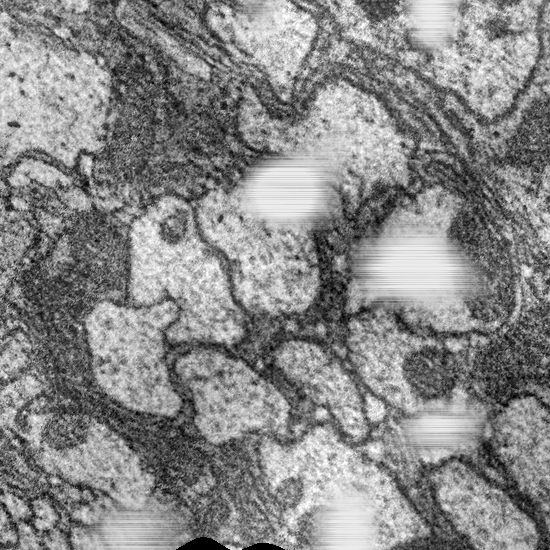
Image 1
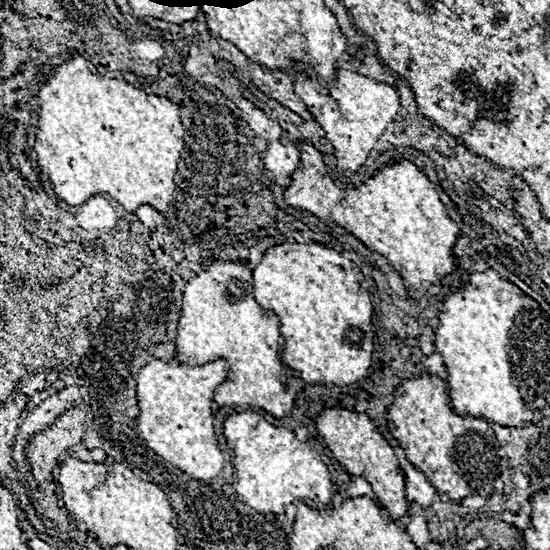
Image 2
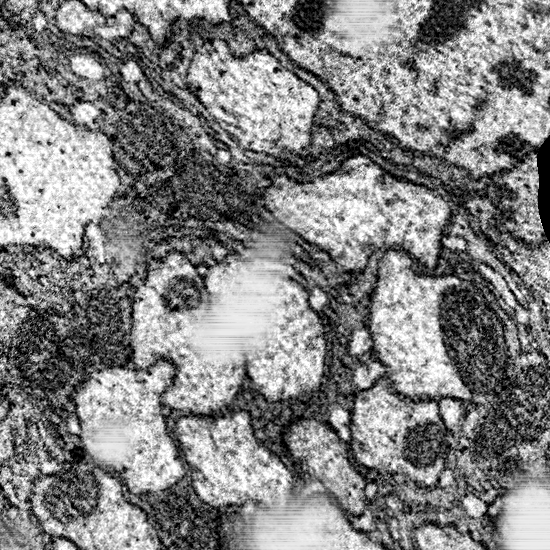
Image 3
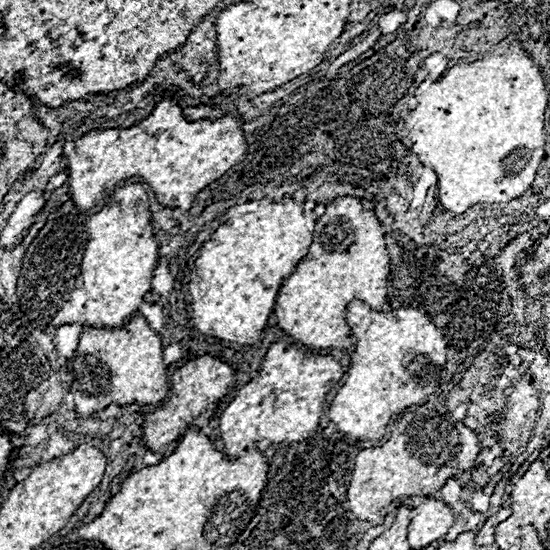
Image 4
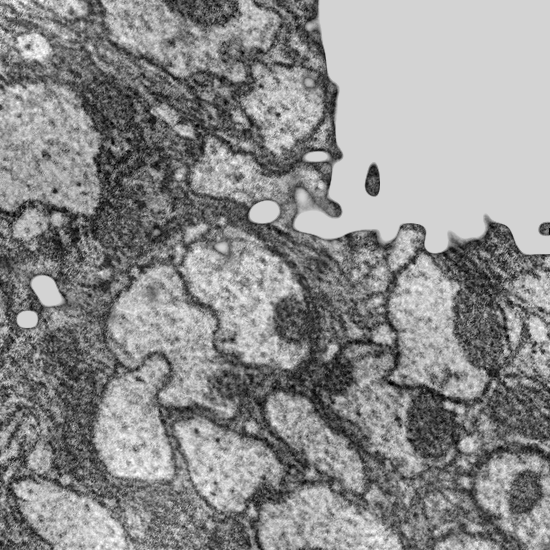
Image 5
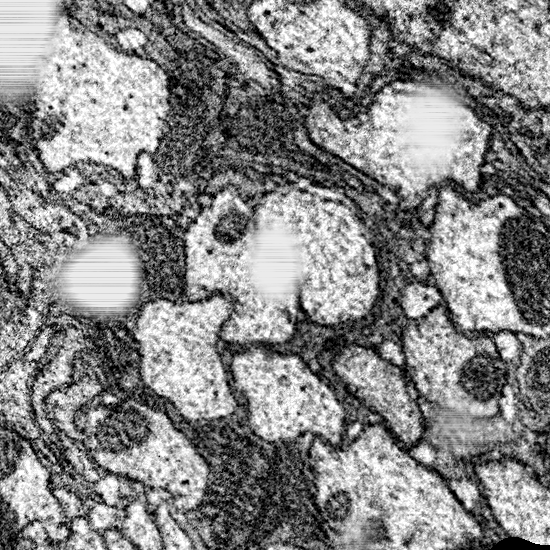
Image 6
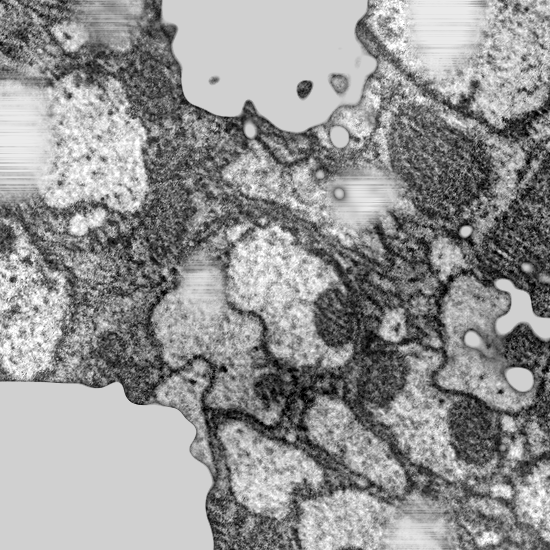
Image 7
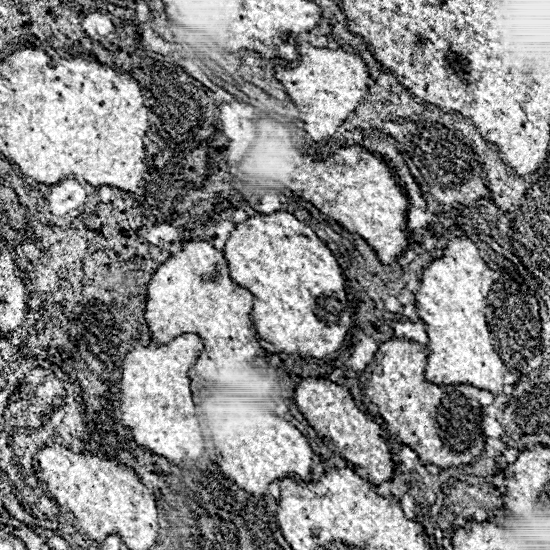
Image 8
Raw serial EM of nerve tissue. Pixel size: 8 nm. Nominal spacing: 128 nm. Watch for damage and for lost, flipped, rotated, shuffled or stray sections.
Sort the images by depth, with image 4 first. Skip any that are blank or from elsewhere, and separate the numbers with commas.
4, 3, 6, 1, 2, 8, 5, 7

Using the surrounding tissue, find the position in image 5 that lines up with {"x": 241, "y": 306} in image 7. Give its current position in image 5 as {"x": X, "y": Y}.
{"x": 195, "y": 304}

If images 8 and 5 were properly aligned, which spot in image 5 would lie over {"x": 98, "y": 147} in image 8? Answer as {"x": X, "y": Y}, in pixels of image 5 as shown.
{"x": 53, "y": 175}

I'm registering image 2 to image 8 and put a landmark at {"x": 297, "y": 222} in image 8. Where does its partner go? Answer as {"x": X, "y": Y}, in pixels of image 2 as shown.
{"x": 327, "y": 249}

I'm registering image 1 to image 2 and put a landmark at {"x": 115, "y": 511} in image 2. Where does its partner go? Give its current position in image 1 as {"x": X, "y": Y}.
{"x": 78, "y": 460}

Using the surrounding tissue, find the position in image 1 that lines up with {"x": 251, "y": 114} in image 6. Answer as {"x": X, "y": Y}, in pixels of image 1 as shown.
{"x": 192, "y": 112}

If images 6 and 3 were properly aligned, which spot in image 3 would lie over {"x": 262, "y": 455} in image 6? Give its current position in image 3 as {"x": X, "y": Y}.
{"x": 206, "y": 525}

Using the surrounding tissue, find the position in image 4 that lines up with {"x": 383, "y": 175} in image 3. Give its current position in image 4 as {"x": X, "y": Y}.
{"x": 142, "y": 110}

